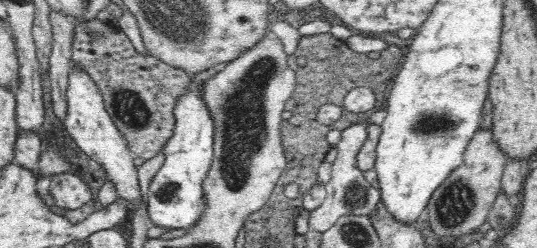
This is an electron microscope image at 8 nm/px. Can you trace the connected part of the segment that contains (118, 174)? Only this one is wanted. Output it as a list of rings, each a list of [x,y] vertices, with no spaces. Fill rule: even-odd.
[[[72,67],[69,78],[69,89],[67,89],[68,112],[64,119],[64,126],[67,133],[73,137],[75,143],[80,147],[89,158],[96,161],[105,171],[107,181],[112,182],[117,193],[117,199],[127,200],[129,210],[137,211],[142,202],[137,170],[133,162],[135,156],[132,155],[127,147],[125,138],[117,129],[111,116],[107,114],[103,106],[103,98],[100,90],[91,79],[91,76],[83,70]]]

